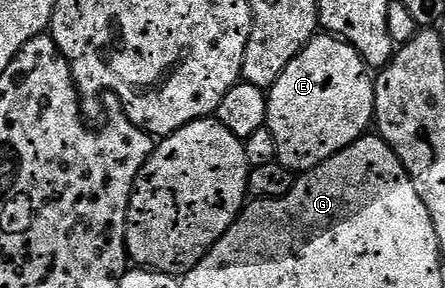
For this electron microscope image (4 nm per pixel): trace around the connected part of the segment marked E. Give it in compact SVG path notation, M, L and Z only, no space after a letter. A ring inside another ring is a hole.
M322 32L311 38L310 43L292 60L292 64L280 72L280 80L270 87L266 103L268 112L265 126L270 129L272 136L276 136L277 162L289 170L305 172L336 156L336 152L348 148L371 129L374 122L372 70L358 55L356 48L329 32Z

